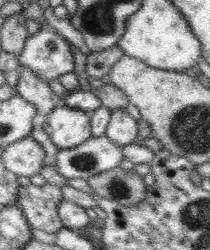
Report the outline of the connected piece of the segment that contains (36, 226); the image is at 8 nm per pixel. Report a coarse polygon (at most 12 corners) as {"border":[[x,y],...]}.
{"border":[[20,186],[16,203],[31,229],[55,234],[60,188]]}

